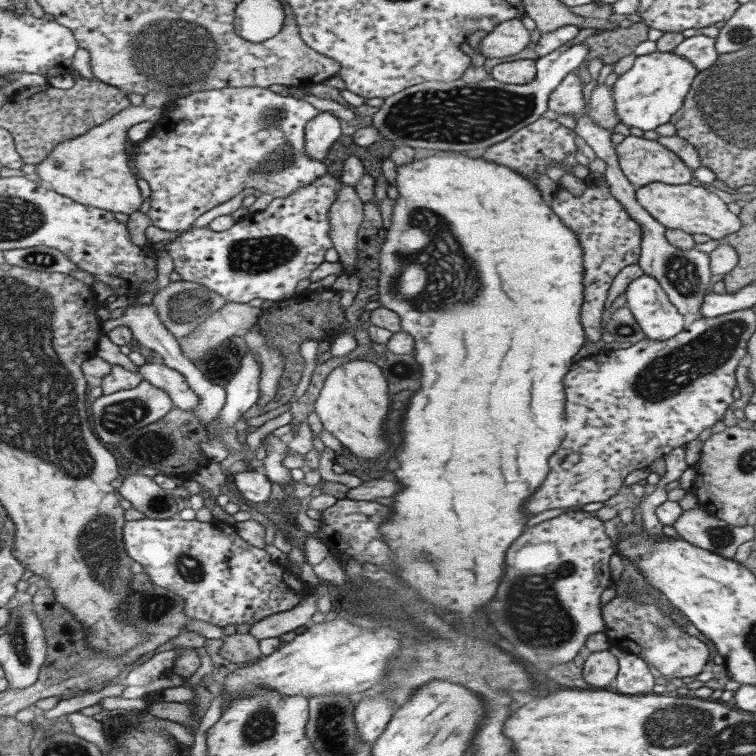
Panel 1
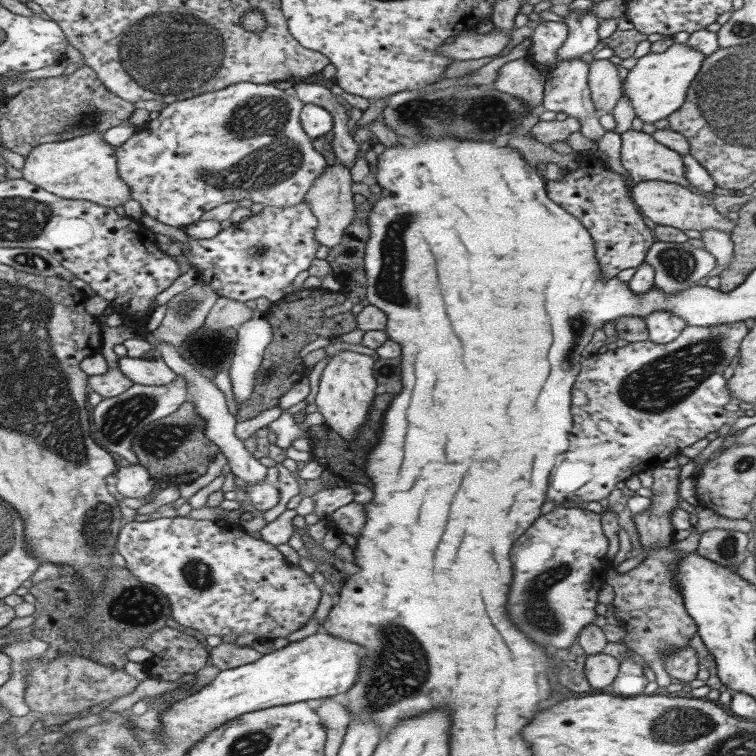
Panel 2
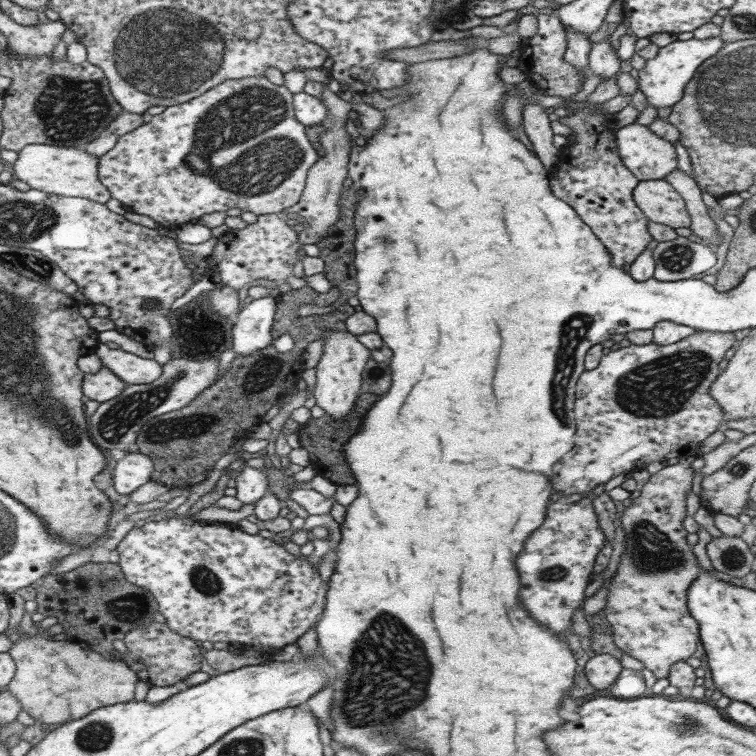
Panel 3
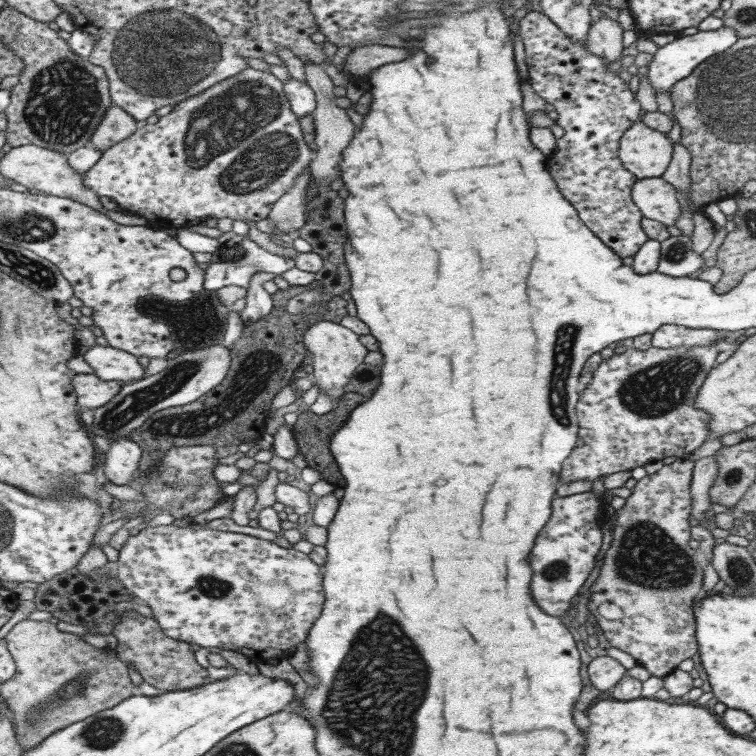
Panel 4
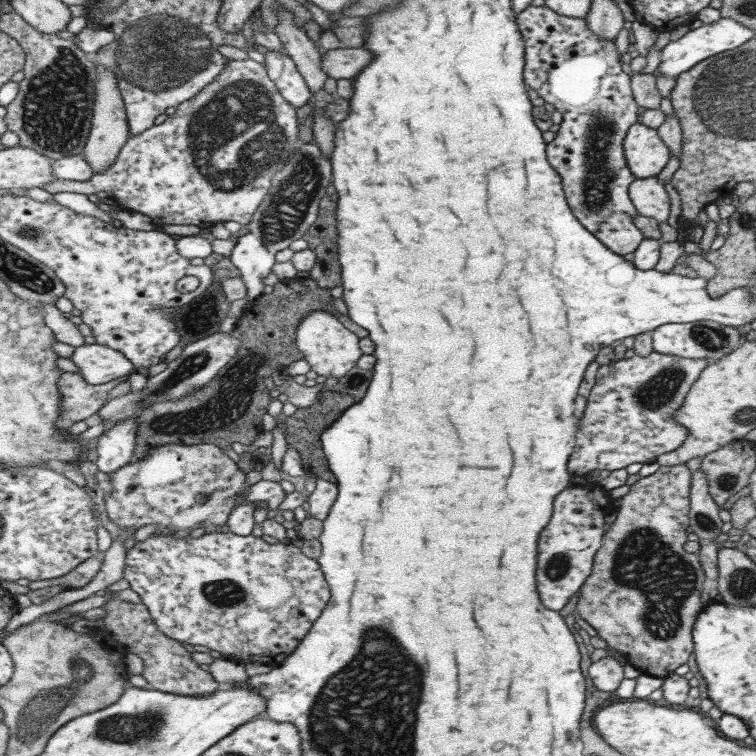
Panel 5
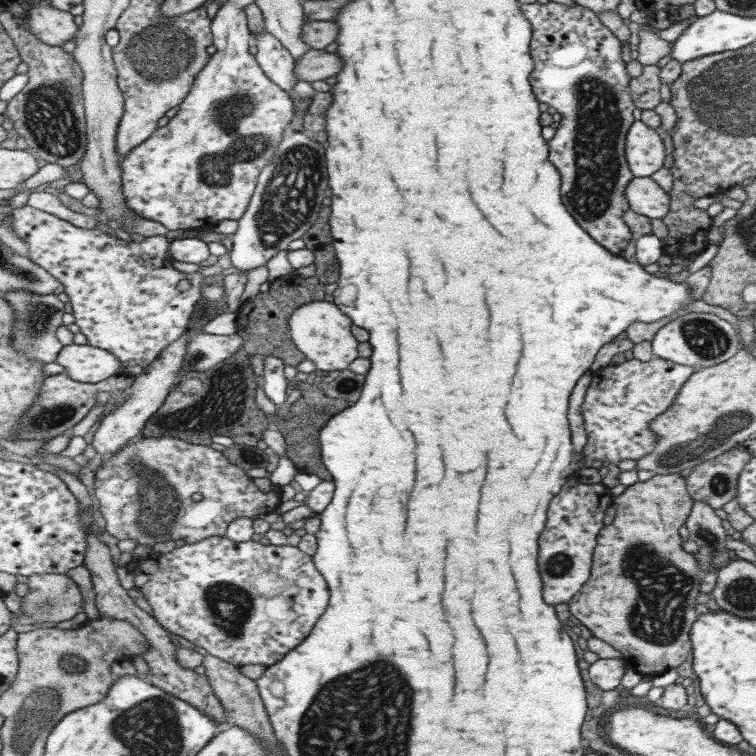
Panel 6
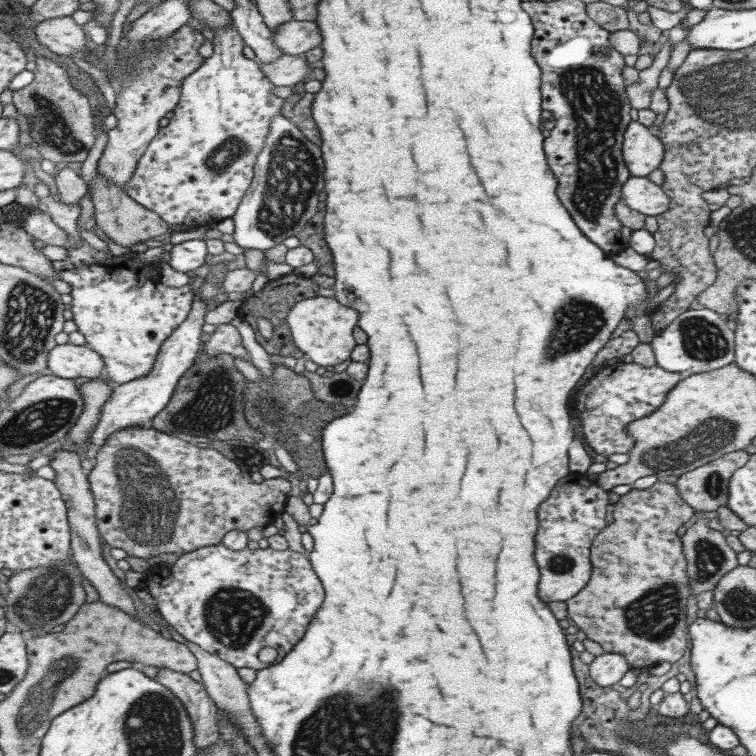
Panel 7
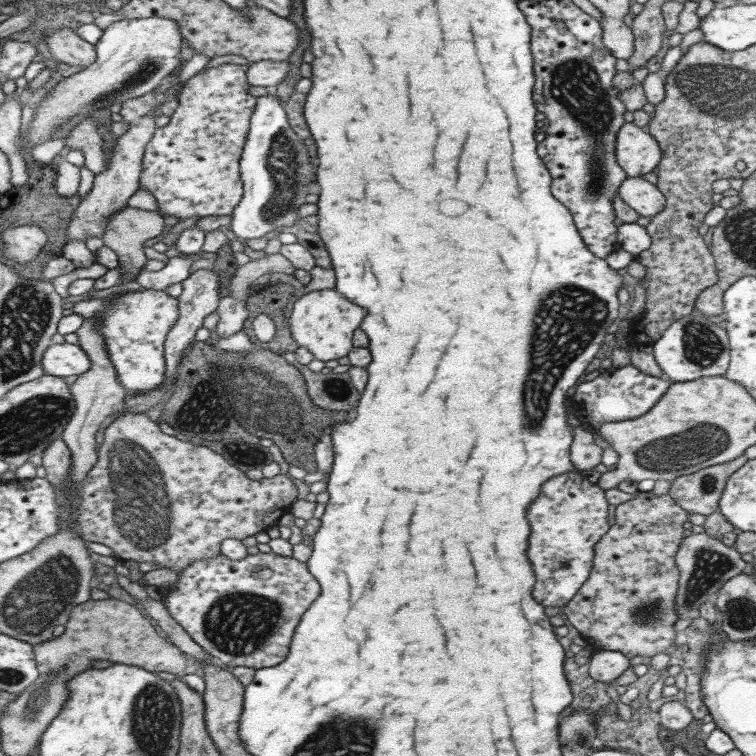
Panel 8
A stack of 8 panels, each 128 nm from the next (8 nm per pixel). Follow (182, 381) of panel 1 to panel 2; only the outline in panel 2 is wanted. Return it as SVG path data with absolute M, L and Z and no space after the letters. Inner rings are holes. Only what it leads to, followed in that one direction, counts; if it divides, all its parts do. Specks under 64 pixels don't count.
M125 355L119 358L118 366L124 376L127 376L133 384L162 386L176 378L175 372L162 358L148 360L130 358Z

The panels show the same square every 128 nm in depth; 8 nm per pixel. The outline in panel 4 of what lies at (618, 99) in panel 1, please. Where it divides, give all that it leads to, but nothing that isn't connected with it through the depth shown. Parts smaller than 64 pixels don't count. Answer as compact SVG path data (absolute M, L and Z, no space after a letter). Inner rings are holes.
M722 25L712 32L698 32L692 36L677 35L677 39L662 48L654 55L654 60L647 66L650 70L646 78L648 84L652 84L656 94L662 91L670 91L678 80L688 78L692 72L704 63L704 60L710 59L711 56L725 52L739 40L733 28Z

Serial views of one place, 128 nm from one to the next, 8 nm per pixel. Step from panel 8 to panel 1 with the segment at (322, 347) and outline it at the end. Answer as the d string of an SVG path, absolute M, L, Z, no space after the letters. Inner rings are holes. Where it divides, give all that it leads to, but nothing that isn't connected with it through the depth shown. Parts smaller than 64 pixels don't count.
M368 358L351 360L333 368L314 403L323 428L331 432L353 455L378 460L388 452L383 424L389 415L391 395L382 369Z

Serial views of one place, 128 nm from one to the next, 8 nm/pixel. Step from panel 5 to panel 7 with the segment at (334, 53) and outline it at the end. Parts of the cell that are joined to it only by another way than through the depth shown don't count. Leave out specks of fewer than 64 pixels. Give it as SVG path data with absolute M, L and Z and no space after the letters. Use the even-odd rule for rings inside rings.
M280 55L280 58L272 64L261 64L260 69L274 86L291 86L294 87L313 72L312 64L302 55Z

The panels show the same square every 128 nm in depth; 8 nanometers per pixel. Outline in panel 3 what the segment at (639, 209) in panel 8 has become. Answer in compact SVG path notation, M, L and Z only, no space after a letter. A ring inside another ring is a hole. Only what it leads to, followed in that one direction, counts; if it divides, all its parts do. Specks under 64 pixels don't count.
M666 180L640 181L633 199L650 221L672 228L688 228L691 218L685 200Z

